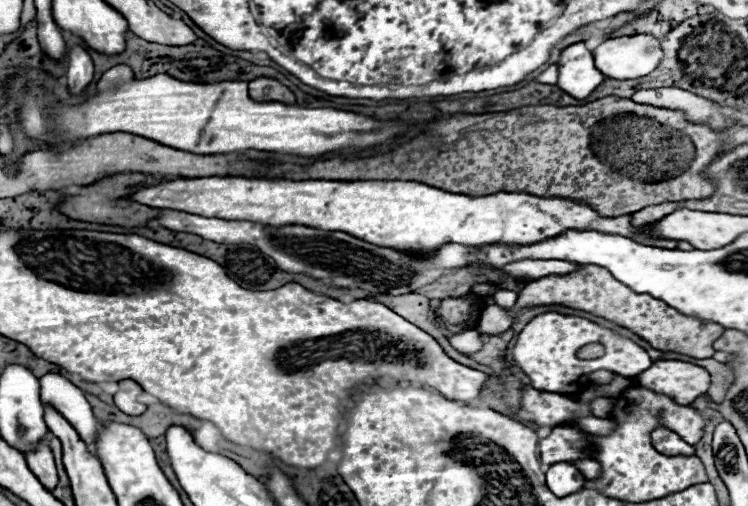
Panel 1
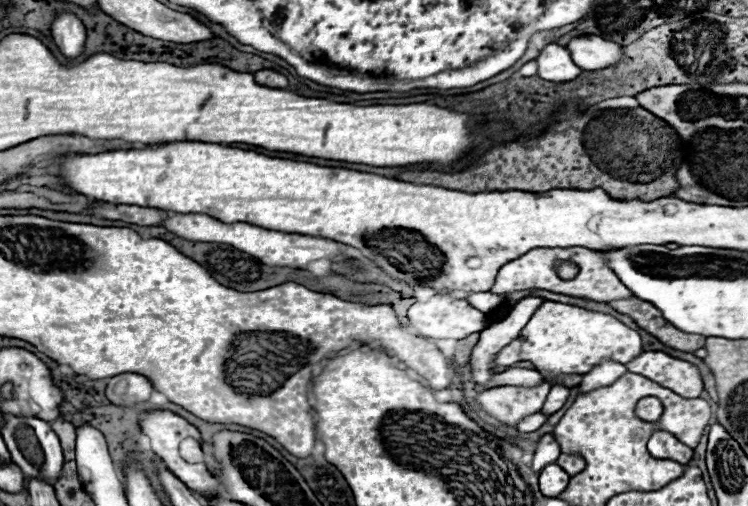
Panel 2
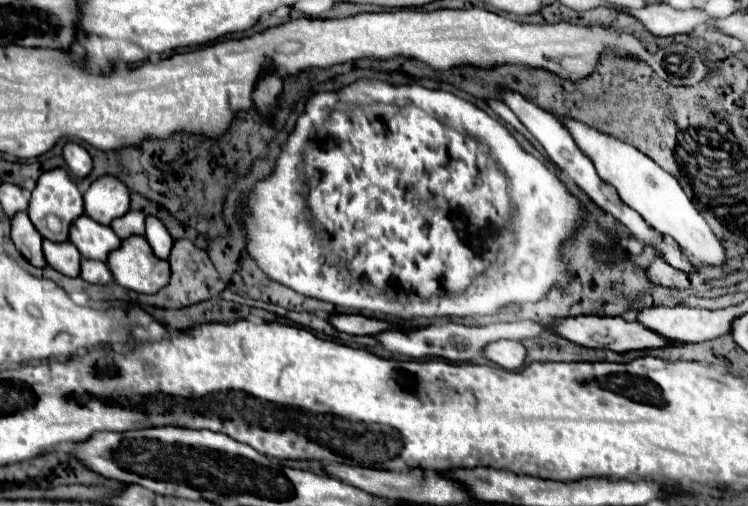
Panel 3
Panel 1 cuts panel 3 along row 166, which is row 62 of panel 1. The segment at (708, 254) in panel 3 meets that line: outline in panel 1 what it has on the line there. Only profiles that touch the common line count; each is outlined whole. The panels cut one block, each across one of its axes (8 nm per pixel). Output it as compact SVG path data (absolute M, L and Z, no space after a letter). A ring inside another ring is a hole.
M636 34L602 42L594 50L594 62L596 68L608 78L632 80L656 70L662 54L664 50L656 36Z

